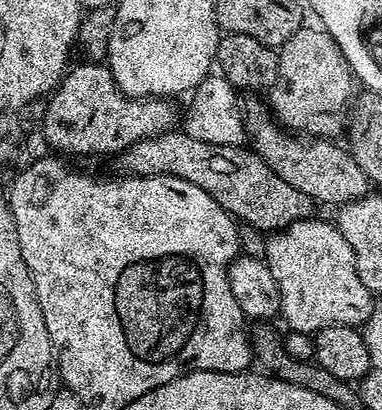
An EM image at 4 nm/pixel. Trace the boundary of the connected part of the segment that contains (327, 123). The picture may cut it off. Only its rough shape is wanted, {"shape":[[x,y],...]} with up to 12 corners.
{"shape":[[322,27],[278,49],[269,107],[292,133],[339,138],[353,100],[345,54]]}

